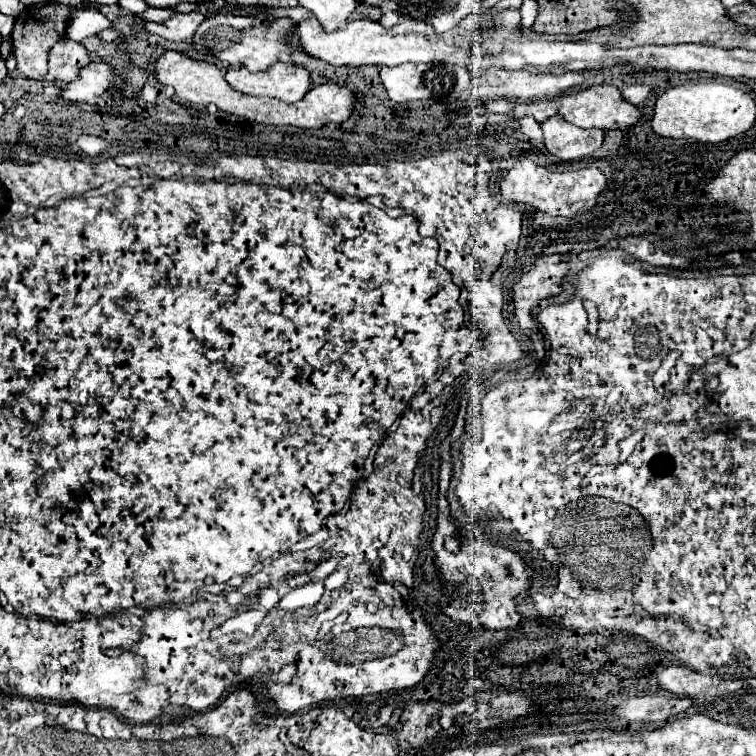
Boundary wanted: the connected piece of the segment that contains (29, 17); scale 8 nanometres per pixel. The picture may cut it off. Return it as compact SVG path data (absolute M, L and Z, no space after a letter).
M49 1L49 3L41 3L41 5L31 5L21 15L15 17L15 27L11 33L11 39L13 39L11 55L17 59L17 69L25 77L29 77L29 79L45 79L47 77L49 51L59 39L65 37L69 21L77 11L79 9L75 9L71 5Z

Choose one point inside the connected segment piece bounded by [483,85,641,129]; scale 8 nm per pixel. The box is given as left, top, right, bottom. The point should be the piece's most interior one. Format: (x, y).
(602, 106)

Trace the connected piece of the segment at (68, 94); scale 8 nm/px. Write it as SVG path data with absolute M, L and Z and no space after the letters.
M95 61L95 63L89 63L81 69L79 79L69 83L61 91L61 97L69 99L69 101L77 101L77 103L83 103L83 101L87 103L95 97L109 93L113 83L115 83L113 67L105 61Z

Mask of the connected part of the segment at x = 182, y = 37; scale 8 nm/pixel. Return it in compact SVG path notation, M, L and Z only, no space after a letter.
M177 13L163 23L145 23L145 29L169 41L191 41L203 19L207 17L201 13Z

